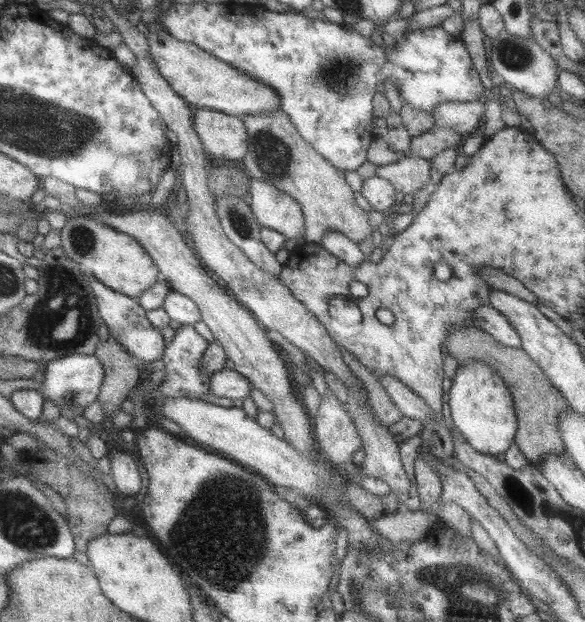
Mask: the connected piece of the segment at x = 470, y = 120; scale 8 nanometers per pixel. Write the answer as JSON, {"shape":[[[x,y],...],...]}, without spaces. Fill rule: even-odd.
{"shape":[[[447,101],[435,107],[435,127],[454,128],[457,132],[469,136],[477,126],[481,116],[485,114],[484,102],[455,102]]]}

